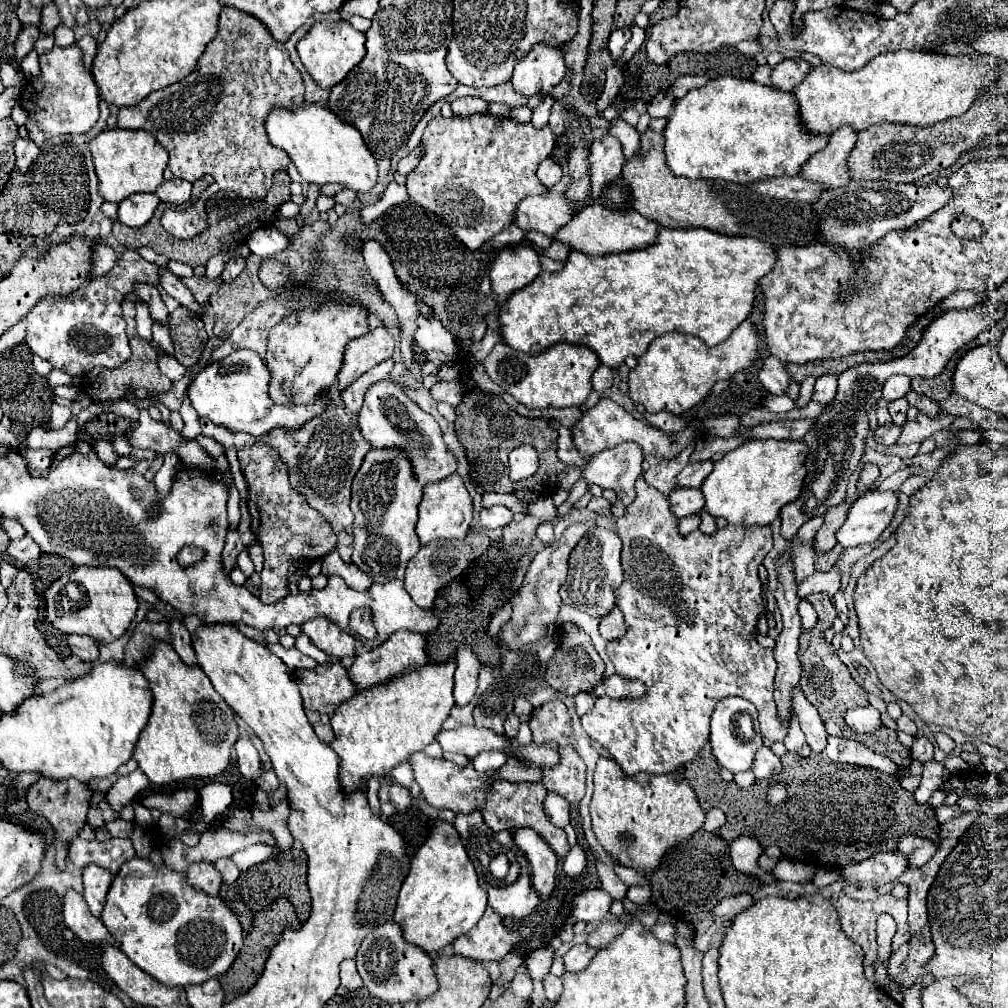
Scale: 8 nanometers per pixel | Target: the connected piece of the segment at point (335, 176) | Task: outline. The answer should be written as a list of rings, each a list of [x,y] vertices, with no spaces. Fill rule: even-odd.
[[[302,102],[300,108],[294,110],[274,108],[268,114],[264,126],[270,144],[288,152],[290,160],[300,170],[300,176],[306,182],[338,182],[358,194],[370,192],[374,188],[378,174],[376,158],[364,144],[362,134],[354,126],[344,124],[332,110],[328,110],[328,106],[316,102]]]

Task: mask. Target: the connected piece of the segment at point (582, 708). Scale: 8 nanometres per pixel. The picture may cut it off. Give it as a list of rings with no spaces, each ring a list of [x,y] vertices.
[[[582,692],[582,694],[576,694],[574,696],[574,704],[576,704],[576,714],[578,716],[582,716],[582,714],[586,714],[588,712],[588,708],[592,708],[594,706],[594,700],[596,700],[596,696],[592,694],[592,692]]]

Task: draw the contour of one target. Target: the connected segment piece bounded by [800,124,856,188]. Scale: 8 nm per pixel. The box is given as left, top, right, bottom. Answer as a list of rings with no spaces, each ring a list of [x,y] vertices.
[[[848,124],[832,132],[824,150],[816,152],[804,166],[800,176],[822,182],[826,188],[840,188],[850,182],[848,156],[856,144],[856,130]]]

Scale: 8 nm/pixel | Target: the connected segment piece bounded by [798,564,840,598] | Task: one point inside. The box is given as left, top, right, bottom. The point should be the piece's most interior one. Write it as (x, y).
(830, 582)

